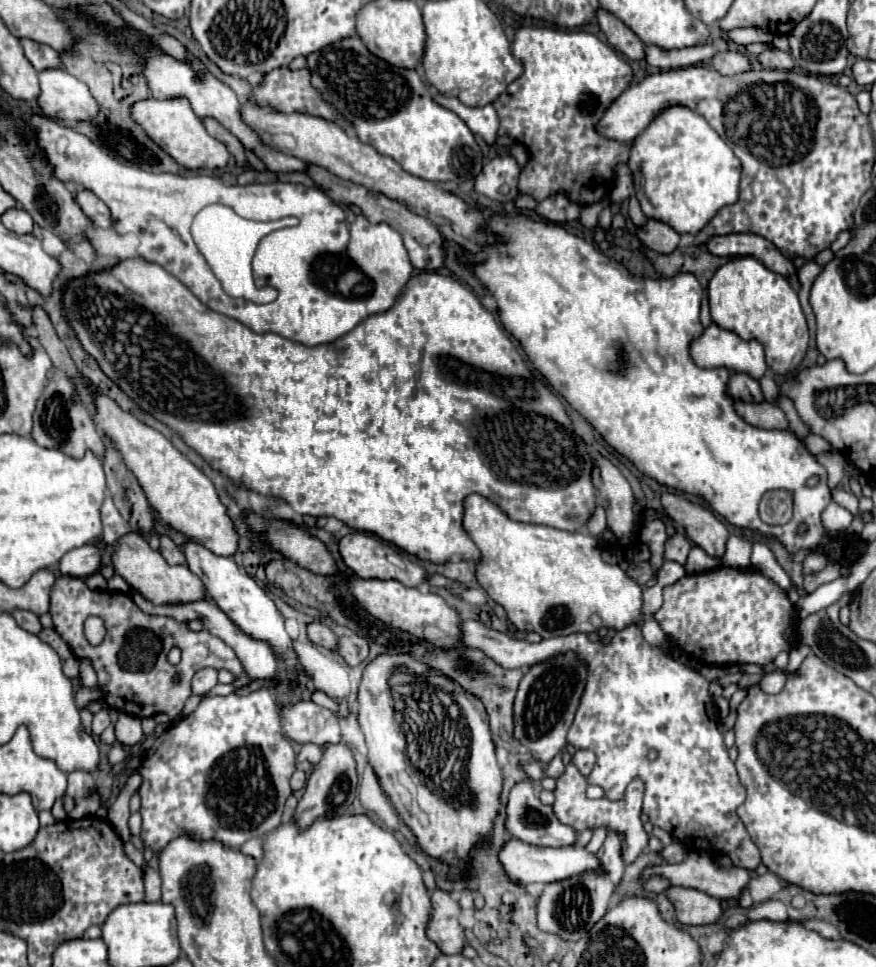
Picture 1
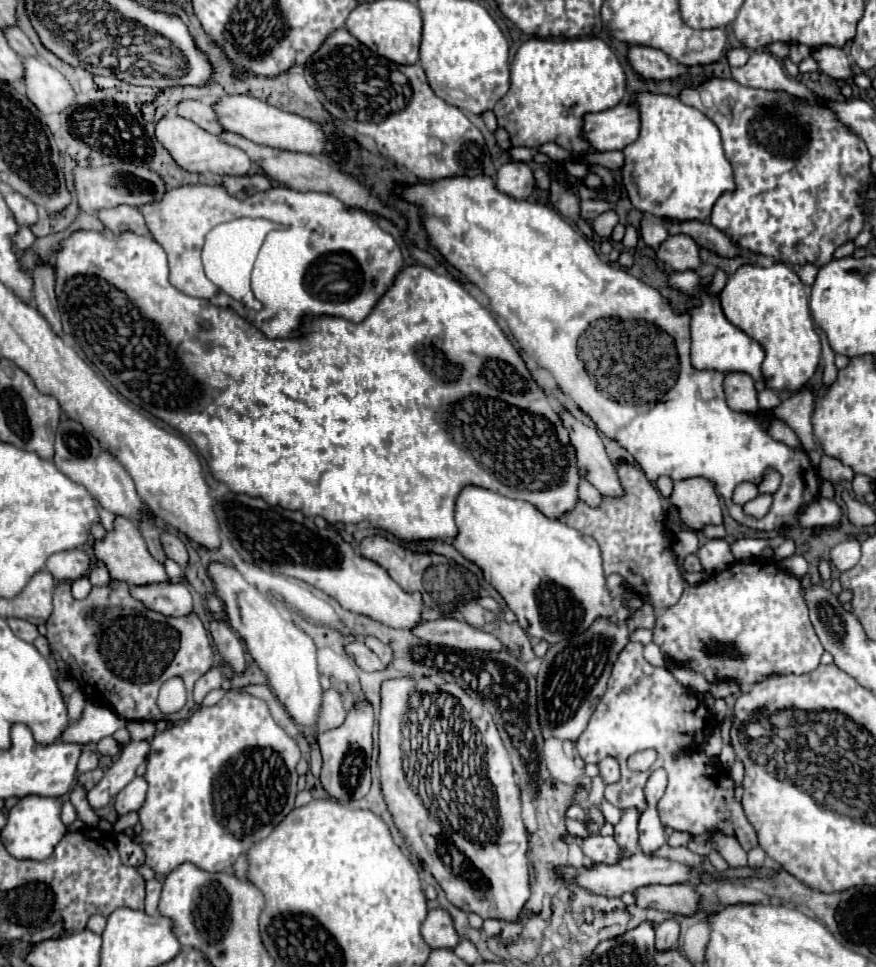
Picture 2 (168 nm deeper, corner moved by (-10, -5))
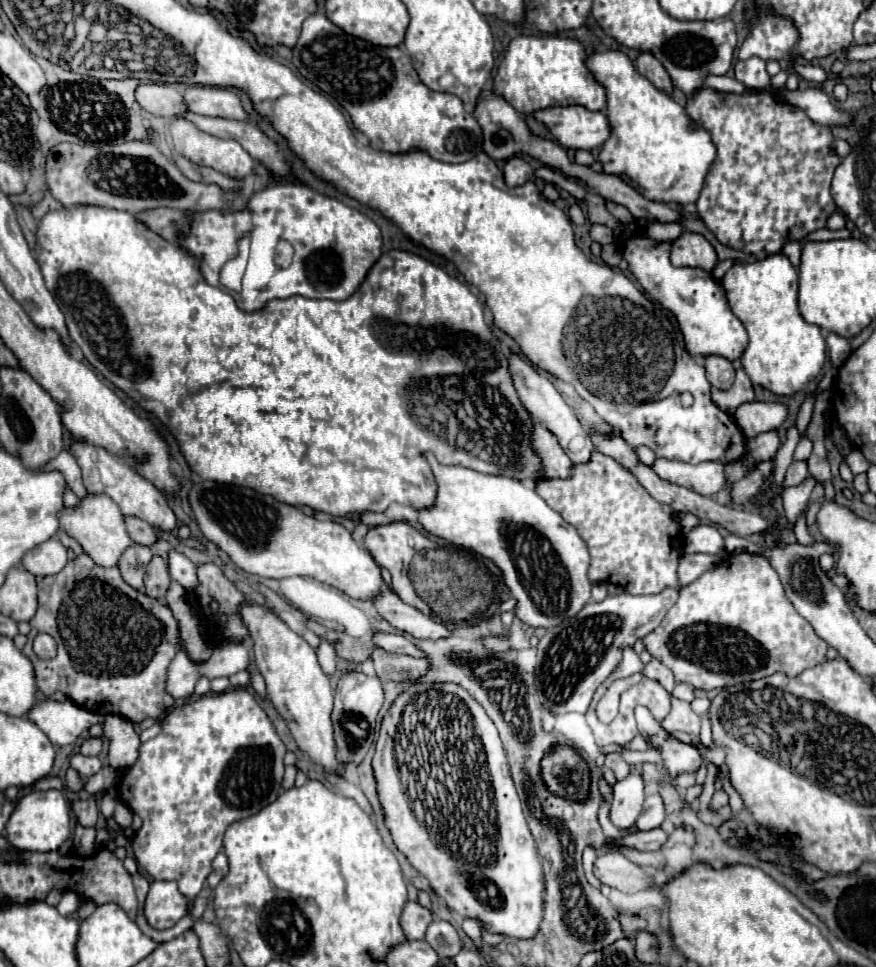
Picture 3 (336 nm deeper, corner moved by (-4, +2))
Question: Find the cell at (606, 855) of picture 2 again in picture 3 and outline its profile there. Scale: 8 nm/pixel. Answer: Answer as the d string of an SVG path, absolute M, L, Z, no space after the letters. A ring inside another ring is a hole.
M656 827L656 829L650 829L650 831L638 831L634 835L622 837L622 839L618 839L618 843L640 849L640 851L658 851L658 849L664 847L666 839L668 839L668 833L660 827Z

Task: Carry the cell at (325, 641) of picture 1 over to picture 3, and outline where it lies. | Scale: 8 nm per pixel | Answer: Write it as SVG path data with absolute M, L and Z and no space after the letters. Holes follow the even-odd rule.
M376 649L374 651L374 667L376 667L376 675L382 681L418 681L422 675L428 673L430 663L424 659L416 659L410 655L396 655L396 653L388 653L384 649Z

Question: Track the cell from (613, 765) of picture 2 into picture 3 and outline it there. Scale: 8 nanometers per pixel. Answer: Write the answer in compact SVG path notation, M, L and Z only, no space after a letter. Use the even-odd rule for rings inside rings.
M608 753L606 755L606 763L604 763L608 769L612 769L616 773L618 779L624 779L628 773L630 773L630 765L622 759L620 753Z

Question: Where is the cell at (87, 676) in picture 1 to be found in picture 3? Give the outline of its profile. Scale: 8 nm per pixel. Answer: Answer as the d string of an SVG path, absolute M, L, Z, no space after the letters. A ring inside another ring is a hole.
M52 699L36 703L26 717L36 723L52 745L70 745L92 725L102 723L104 715L88 713L88 709L80 709L80 705L72 701L56 703Z

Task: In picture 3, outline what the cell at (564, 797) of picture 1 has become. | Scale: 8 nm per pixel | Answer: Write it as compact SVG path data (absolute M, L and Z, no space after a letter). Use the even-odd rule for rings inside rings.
M650 795L650 797L646 797L646 803L644 803L644 809L642 809L642 813L636 821L636 827L640 831L650 831L650 829L660 827L664 819L666 819L666 813L664 813L662 797L660 795Z

